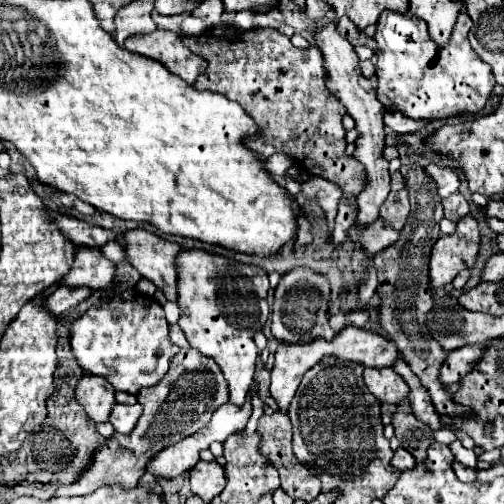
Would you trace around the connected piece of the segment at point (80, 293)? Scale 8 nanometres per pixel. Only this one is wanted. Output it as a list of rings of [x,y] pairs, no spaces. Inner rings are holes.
[[[58,287],[52,295],[44,297],[44,309],[50,311],[52,315],[60,315],[72,307],[76,307],[82,299],[86,299],[90,293],[94,293],[92,289],[62,289]]]

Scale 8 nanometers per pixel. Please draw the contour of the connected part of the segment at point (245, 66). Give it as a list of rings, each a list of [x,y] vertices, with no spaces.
[[[230,25],[212,27],[198,37],[182,37],[182,41],[208,61],[204,77],[198,77],[194,87],[210,89],[236,101],[256,121],[260,135],[244,143],[248,149],[262,159],[274,153],[290,155],[310,177],[316,175],[338,185],[344,199],[353,204],[352,195],[358,193],[364,181],[364,167],[344,153],[346,129],[340,119],[346,115],[346,107],[326,87],[328,73],[320,49],[298,49],[276,29],[240,31]]]

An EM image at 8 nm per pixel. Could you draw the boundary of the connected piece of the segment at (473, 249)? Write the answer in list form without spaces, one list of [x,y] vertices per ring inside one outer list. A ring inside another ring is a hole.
[[[464,215],[456,223],[452,235],[440,235],[430,253],[432,289],[448,285],[458,271],[470,269],[476,261],[480,245],[478,223],[472,215]]]

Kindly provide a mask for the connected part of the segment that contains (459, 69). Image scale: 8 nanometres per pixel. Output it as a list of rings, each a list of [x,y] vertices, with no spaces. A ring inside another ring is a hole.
[[[382,11],[376,23],[374,39],[378,43],[376,97],[384,109],[392,113],[398,111],[412,119],[444,119],[456,115],[458,111],[478,113],[496,81],[492,77],[492,69],[476,57],[468,43],[470,27],[472,19],[468,13],[460,11],[450,43],[438,47],[422,19],[414,19],[410,13]]]

